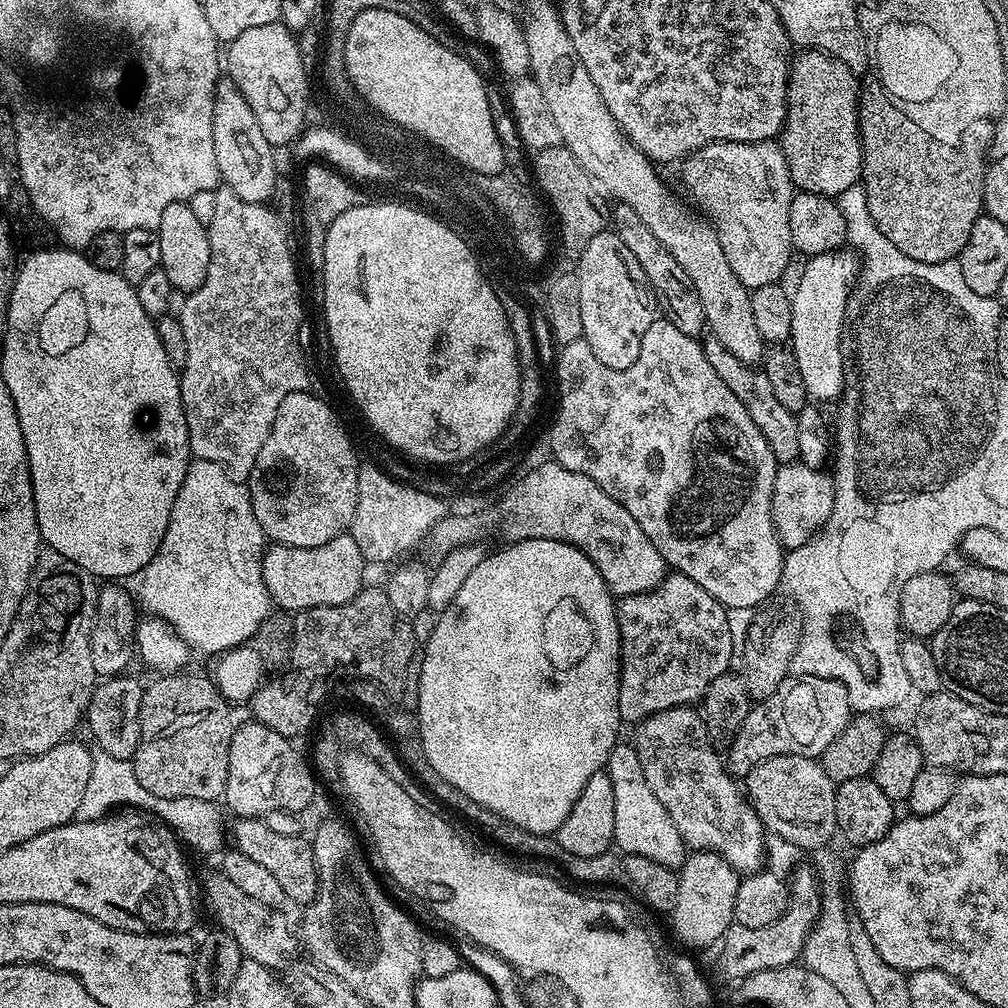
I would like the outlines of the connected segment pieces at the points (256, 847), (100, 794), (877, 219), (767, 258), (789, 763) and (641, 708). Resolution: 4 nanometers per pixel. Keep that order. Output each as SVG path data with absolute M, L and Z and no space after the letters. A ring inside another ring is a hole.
M245 816L235 821L232 828L232 840L235 851L246 854L252 861L259 862L274 879L282 885L285 901L306 906L316 897L318 886L318 870L314 862L314 850L311 843L303 835L291 836L278 834L270 830L262 818Z
M97 749L93 753L90 779L82 794L77 817L86 821L98 820L109 815L115 808L128 807L145 811L163 821L185 847L190 846L204 854L221 851L220 806L215 801L200 798L159 798L138 782L131 761L114 758Z
M875 78L869 80L869 84L865 83L860 90L858 122L860 123L860 149L864 155L864 164L860 167L860 174L866 190L866 206L870 206L870 218L874 218L874 226L878 226L878 230L882 230L882 234L886 234L886 238L890 238L890 242L894 242L894 246L898 246L898 250L902 250L902 254L910 254L910 258L914 258L918 262L937 264L947 260L956 260L966 246L966 238L970 238L970 229L973 228L974 222L984 212L984 170L986 167L984 155L986 157L989 155L992 140L996 137L996 124L991 119L979 120L964 131L959 143L942 144L938 138L926 134L926 130L922 130L922 126L918 126L918 122L910 122L910 118L906 118L906 114L902 114L902 110L898 110L898 106L894 106L894 102L884 93L884 88L880 85L879 80Z
M779 143L707 144L687 157L682 167L684 184L710 217L724 247L726 262L730 262L730 270L734 270L750 290L777 283L794 257L790 236L794 185Z
M775 756L758 762L746 777L748 803L771 835L786 838L797 850L831 845L836 827L836 781L811 756Z
M673 571L654 590L619 597L616 621L620 635L618 710L625 725L635 726L662 710L703 701L710 682L729 671L734 643L729 609L706 594L694 578Z

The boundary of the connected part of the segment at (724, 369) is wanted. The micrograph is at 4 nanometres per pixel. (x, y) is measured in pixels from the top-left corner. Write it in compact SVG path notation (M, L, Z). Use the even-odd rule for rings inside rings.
M714 338L705 339L703 345L706 362L710 362L710 366L714 366L714 374L718 374L718 378L722 378L722 382L726 382L726 386L730 386L730 390L736 395L738 402L742 402L742 406L746 406L746 414L750 414L750 418L754 418L754 426L758 426L758 430L762 430L762 436L766 438L766 442L770 442L770 448L774 450L776 461L780 464L799 461L796 413L786 410L786 406L782 406L782 402L778 402L778 398L770 386L770 378L766 378L766 374L759 367L734 358L734 354L730 354L730 350L726 350L726 346L722 346L722 342L718 342Z

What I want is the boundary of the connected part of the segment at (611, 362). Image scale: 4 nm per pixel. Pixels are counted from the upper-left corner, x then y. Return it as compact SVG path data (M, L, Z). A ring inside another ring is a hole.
M614 230L600 232L578 257L578 299L582 301L583 339L594 350L594 358L610 370L626 370L638 362L642 338L658 319L658 301L648 285L644 268L626 242Z

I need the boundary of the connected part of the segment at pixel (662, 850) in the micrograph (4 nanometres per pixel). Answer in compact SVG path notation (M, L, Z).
M617 742L610 750L606 771L610 774L610 783L614 786L614 844L624 856L645 856L662 866L673 870L679 869L686 859L686 845L682 834L678 834L678 826L674 826L674 818L666 814L666 806L654 798L650 790L650 782L646 782L646 774L642 774L642 762L638 762L638 754L631 743Z

